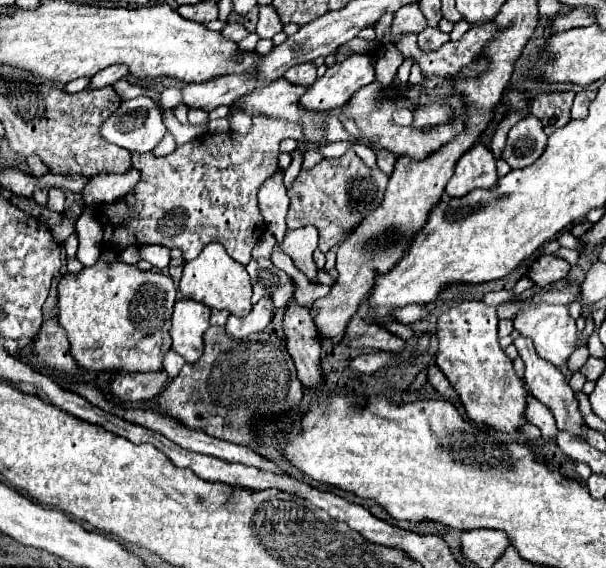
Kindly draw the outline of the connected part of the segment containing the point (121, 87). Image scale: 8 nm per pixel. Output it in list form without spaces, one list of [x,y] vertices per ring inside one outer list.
[[[119,80],[119,82],[115,82],[115,84],[113,84],[113,88],[115,88],[115,92],[117,92],[123,100],[131,100],[131,98],[135,98],[135,96],[145,94],[145,96],[151,96],[153,100],[157,100],[157,102],[159,102],[159,94],[147,92],[147,90],[143,90],[143,88],[135,88],[135,86],[131,86],[127,80]]]

